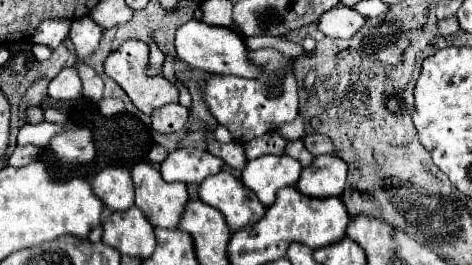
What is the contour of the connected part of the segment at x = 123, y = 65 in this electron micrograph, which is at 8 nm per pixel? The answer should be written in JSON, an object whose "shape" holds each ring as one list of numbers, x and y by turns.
{"shape":[[128,39,120,49,112,51,106,61,104,61,104,73,108,77,112,77,124,91,126,95,130,97,130,101,144,113,144,115,152,115,156,109,162,109,164,105,168,103,176,103,178,97,180,97,180,91,176,87,176,83,168,81,164,77,164,73,158,73,158,75,150,75,148,77,148,67,150,67,150,59,148,59,148,45,144,41,138,41,138,39]]}

